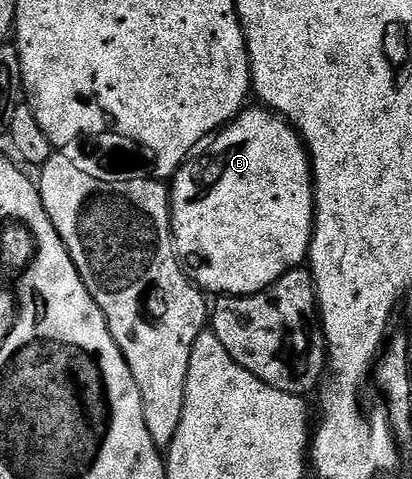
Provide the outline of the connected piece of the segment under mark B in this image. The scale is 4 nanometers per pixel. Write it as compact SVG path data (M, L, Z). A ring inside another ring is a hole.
M246 106L240 115L236 115L233 120L216 132L208 140L204 150L190 155L171 180L173 244L177 250L177 258L180 259L181 265L185 268L189 278L202 291L206 293L214 291L214 296L217 297L254 295L260 291L265 291L272 283L279 281L279 277L283 277L289 271L294 271L296 267L302 266L308 260L309 246L313 240L313 164L309 162L309 152L305 150L305 143L297 134L296 127L289 120L282 119L276 111L268 110L264 106L253 106Z

